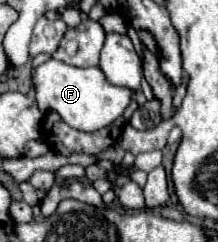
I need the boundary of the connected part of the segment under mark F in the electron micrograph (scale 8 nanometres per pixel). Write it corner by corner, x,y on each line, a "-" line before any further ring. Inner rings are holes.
49,59
39,65
31,77
31,89
41,111
55,111
69,127
79,131
99,131
111,125
123,115
125,107
131,103
133,93
127,87
115,87
107,83
99,67
73,67
57,59

